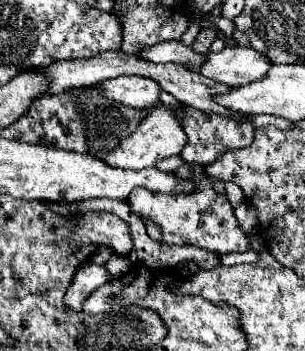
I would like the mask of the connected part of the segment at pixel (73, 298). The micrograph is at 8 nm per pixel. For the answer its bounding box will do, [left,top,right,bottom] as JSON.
[66,262,108,310]

